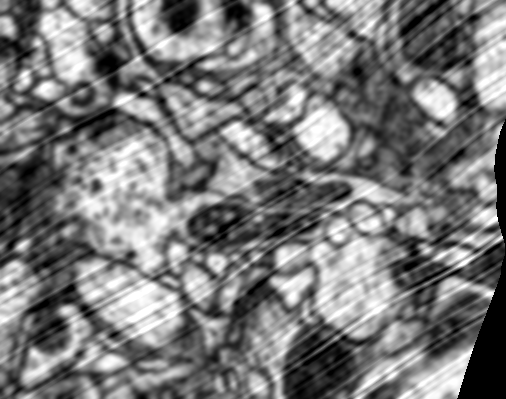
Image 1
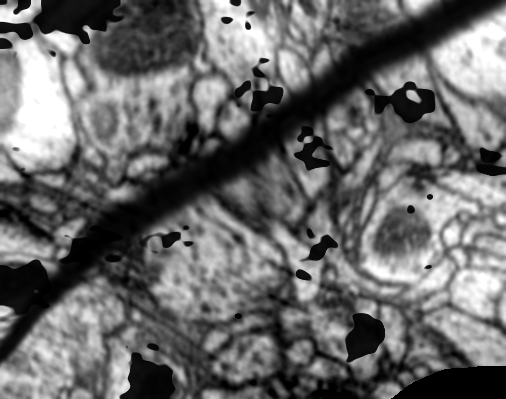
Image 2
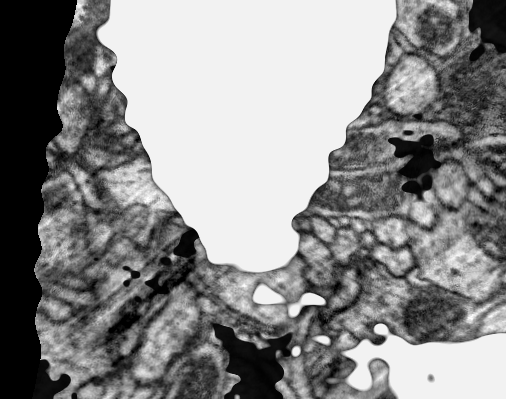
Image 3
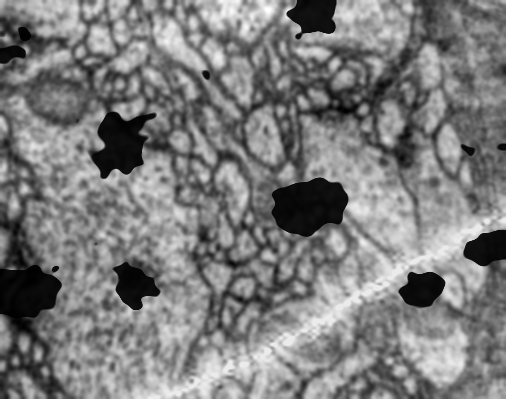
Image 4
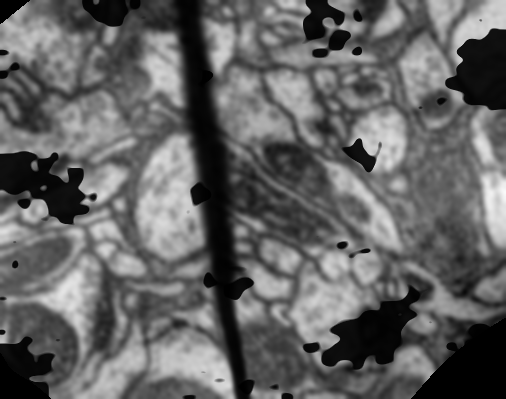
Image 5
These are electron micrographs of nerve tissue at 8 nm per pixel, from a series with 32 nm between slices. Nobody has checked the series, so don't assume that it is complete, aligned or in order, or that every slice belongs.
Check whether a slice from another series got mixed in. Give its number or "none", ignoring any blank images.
4

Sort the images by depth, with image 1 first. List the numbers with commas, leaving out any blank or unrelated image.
1, 2, 5, 3

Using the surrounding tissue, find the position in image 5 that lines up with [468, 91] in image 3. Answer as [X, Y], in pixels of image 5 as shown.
[425, 192]

